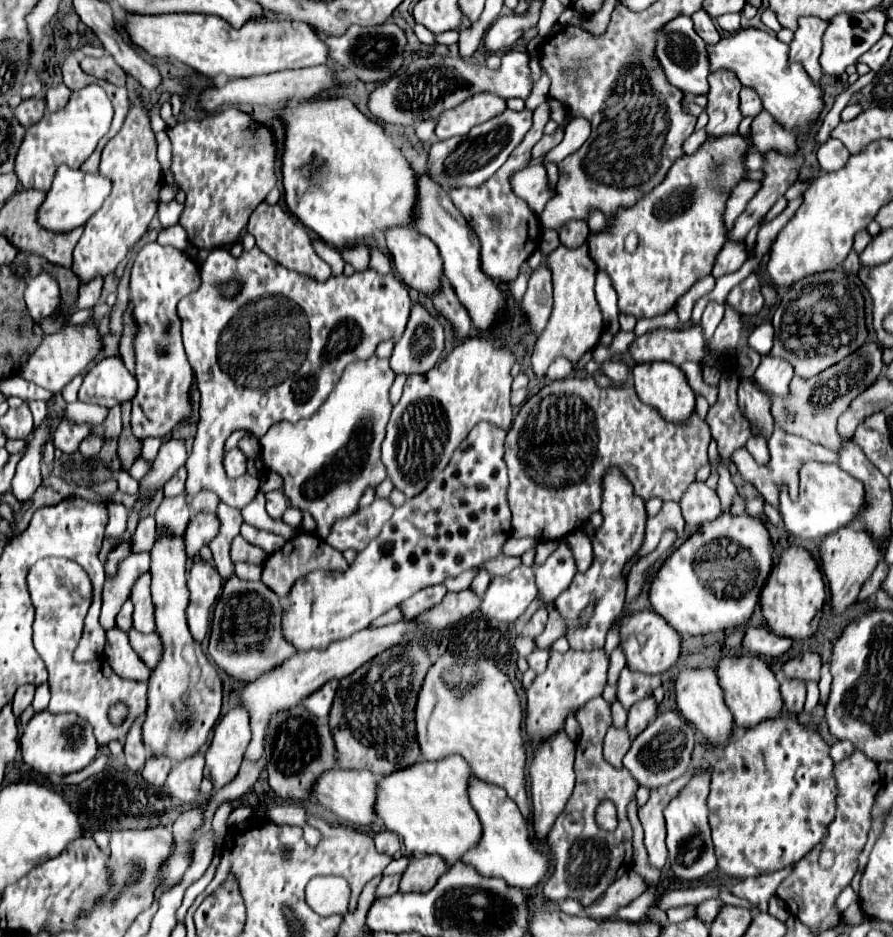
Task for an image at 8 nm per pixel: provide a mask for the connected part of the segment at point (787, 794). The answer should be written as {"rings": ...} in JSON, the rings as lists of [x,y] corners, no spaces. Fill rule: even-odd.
{"rings":[[[774,717],[764,719],[758,727],[750,727],[742,737],[732,739],[712,769],[708,811],[718,869],[732,877],[758,877],[796,865],[808,855],[826,835],[836,817],[836,777],[834,761],[830,759],[830,745],[816,729],[804,727],[798,719]]]}

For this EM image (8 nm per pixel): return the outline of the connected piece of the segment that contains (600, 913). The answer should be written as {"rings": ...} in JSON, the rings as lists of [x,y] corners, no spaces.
{"rings":[[[628,871],[608,887],[606,895],[602,895],[602,899],[594,903],[594,907],[586,907],[584,911],[588,917],[594,917],[594,919],[610,917],[614,915],[614,911],[618,911],[620,907],[628,905],[632,899],[642,895],[646,889],[648,889],[648,881],[640,873]]]}

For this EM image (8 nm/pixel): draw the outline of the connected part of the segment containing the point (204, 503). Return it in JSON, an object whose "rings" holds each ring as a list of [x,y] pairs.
{"rings":[[[202,489],[202,491],[198,491],[198,493],[192,497],[190,507],[192,507],[194,513],[198,513],[198,511],[216,511],[218,503],[220,503],[220,499],[218,499],[212,491]]]}

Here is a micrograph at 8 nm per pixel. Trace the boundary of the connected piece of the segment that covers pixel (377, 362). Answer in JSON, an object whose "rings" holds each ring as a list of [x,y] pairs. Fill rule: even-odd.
{"rings":[[[370,357],[362,363],[350,363],[336,383],[334,391],[328,395],[326,403],[302,423],[278,423],[262,439],[262,455],[268,471],[282,475],[284,495],[292,507],[308,511],[316,521],[316,535],[326,539],[330,527],[344,517],[350,517],[358,509],[358,501],[368,485],[380,485],[386,479],[386,467],[380,461],[380,445],[384,441],[386,423],[390,419],[390,387],[396,379],[396,373],[390,367],[390,359]]]}

